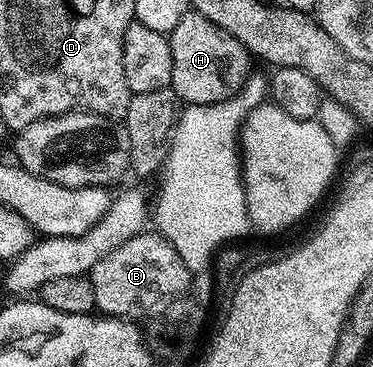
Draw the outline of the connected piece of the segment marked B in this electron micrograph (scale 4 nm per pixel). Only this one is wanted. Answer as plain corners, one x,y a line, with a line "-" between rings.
158,233
134,235
125,245
105,253
89,273
93,285
95,311
112,319
135,321
159,302
174,300
182,296
190,285
193,272
181,261
177,249
167,238

